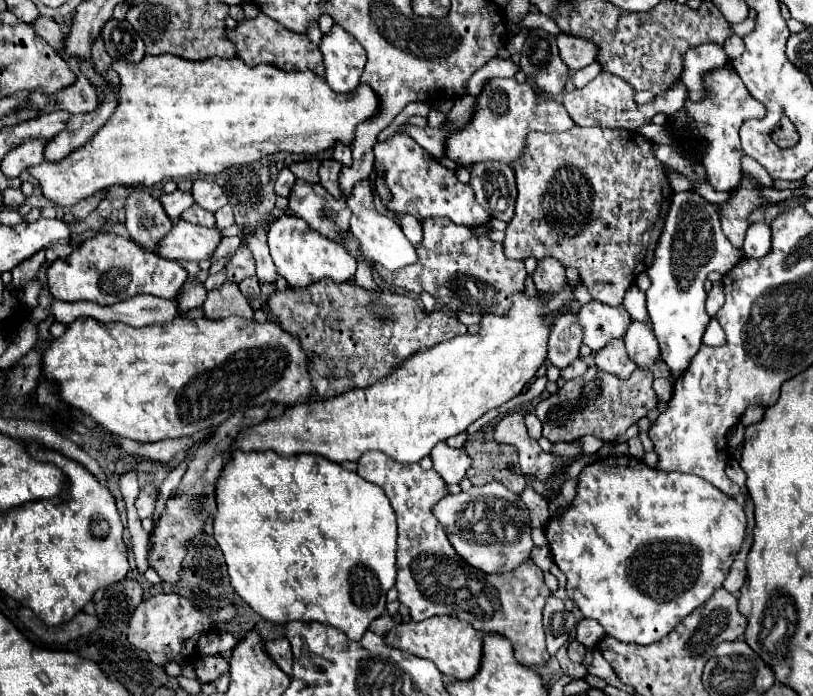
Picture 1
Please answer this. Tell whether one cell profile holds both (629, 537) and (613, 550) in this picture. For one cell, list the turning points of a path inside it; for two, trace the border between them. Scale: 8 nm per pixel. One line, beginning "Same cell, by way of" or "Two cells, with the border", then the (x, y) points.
Same cell, by way of (620, 545)

